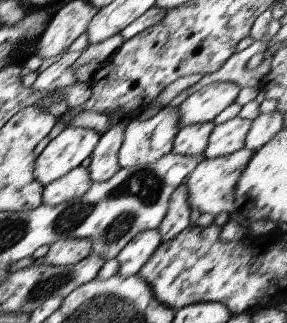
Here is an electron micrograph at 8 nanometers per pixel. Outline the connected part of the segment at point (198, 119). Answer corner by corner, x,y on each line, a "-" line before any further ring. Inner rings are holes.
216,81
202,87
178,106
181,113
180,128
213,121
217,114
236,102
241,89
231,81

